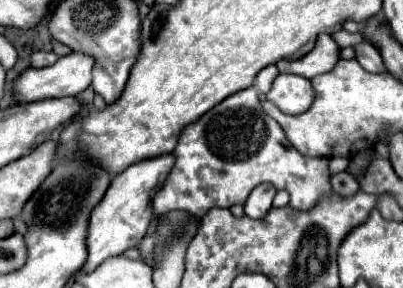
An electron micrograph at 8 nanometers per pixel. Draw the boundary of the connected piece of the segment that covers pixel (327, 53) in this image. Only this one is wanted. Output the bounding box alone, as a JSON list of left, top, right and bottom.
[276,33,340,79]

